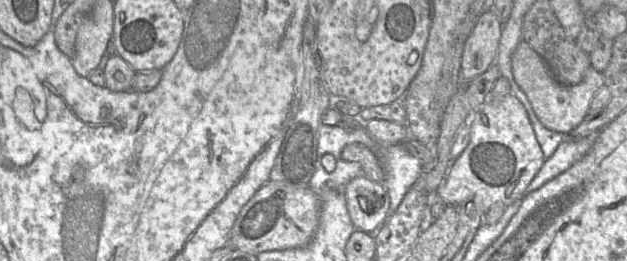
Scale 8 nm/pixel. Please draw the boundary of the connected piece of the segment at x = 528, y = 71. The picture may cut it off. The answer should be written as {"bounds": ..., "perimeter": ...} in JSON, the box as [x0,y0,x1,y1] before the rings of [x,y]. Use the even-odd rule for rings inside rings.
{"bounds":[512,40,604,135],"perimeter":[[[525,40],[519,43],[512,56],[512,72],[540,122],[546,128],[564,135],[569,135],[588,115],[594,94],[604,85],[603,73],[592,66],[589,66],[580,83],[573,86],[561,85],[552,75],[546,62]]]}

